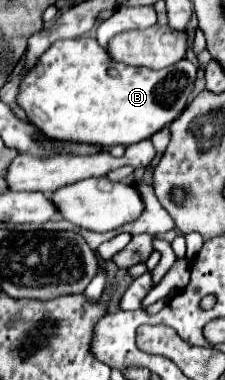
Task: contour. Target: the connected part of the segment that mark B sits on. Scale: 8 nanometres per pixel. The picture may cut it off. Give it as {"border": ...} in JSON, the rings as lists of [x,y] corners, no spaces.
{"border":[[[86,35],[68,41],[56,41],[36,63],[36,67],[20,83],[20,107],[30,121],[52,139],[74,143],[96,143],[102,147],[134,145],[150,139],[160,129],[168,127],[186,107],[188,97],[198,77],[196,65],[188,59],[164,69],[136,69],[114,61],[106,49],[100,49],[96,37]]]}

